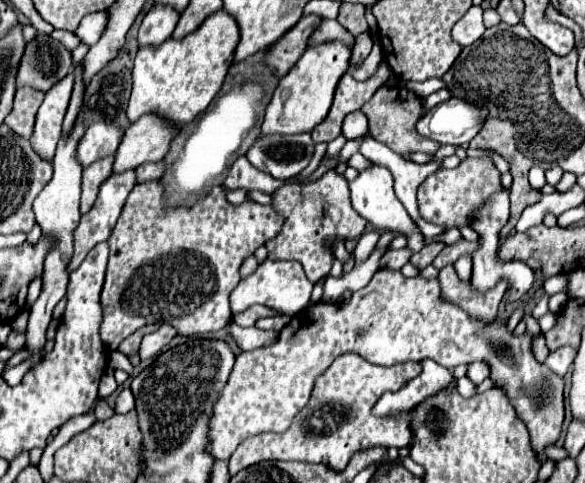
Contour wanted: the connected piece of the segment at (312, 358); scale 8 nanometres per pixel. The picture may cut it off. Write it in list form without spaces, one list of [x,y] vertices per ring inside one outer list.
[[[381,268],[375,272],[375,278],[361,290],[357,290],[349,304],[339,308],[337,304],[313,304],[305,310],[297,312],[291,322],[279,332],[279,338],[275,344],[257,348],[253,352],[239,352],[235,368],[231,372],[231,378],[225,386],[225,390],[219,396],[219,402],[215,404],[211,422],[209,422],[209,438],[211,438],[211,454],[217,460],[229,459],[233,450],[249,436],[279,430],[285,432],[293,418],[307,406],[311,398],[311,390],[315,386],[315,380],[331,366],[331,362],[345,352],[359,352],[365,360],[381,366],[393,366],[409,360],[423,360],[431,358],[439,362],[445,368],[455,368],[459,364],[471,364],[475,360],[483,360],[491,366],[491,378],[497,382],[497,388],[503,388],[511,404],[515,406],[521,420],[529,426],[529,434],[533,440],[533,448],[543,454],[543,448],[549,442],[555,442],[561,432],[561,424],[565,418],[563,408],[563,378],[555,376],[551,370],[547,370],[543,364],[539,364],[533,358],[531,352],[531,338],[529,334],[523,336],[511,336],[511,332],[505,328],[505,322],[493,320],[491,324],[483,326],[477,320],[469,318],[459,306],[441,300],[439,282],[425,280],[425,278],[405,278],[401,272]]]

